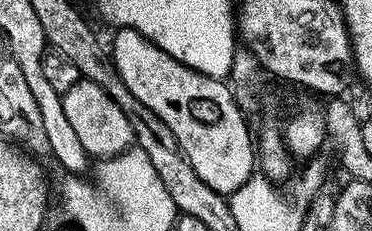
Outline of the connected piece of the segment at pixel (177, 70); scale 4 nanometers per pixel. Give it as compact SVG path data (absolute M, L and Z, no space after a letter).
M120 28L110 46L110 57L126 87L174 132L190 168L225 196L242 188L254 176L254 134L248 131L246 115L240 111L227 81L212 78L203 69L191 70L187 61L162 52L137 30Z

